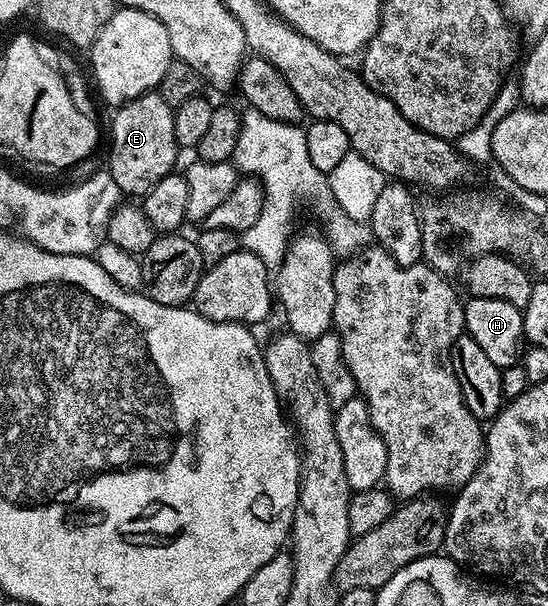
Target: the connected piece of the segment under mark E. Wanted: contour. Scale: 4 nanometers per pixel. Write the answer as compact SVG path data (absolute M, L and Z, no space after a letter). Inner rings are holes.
M158 92L144 93L141 97L134 97L125 105L120 105L114 110L115 118L111 121L111 158L105 163L110 170L113 183L117 183L120 194L132 193L132 198L142 198L143 194L149 192L153 183L165 179L176 168L175 152L177 146L173 135L173 109L167 105L165 99Z

